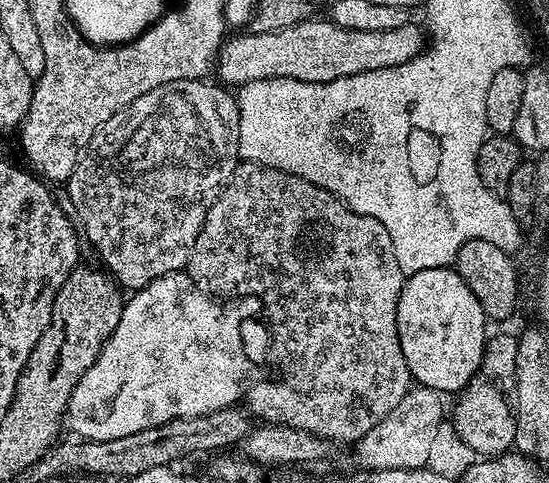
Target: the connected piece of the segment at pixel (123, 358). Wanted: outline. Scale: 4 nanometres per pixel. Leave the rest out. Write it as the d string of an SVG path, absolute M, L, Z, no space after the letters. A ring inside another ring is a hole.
M185 270L173 271L148 285L144 285L138 291L133 292L123 302L120 313L120 325L108 337L108 341L102 346L102 352L96 357L92 369L80 377L80 381L74 386L74 392L68 405L64 423L67 428L75 431L79 440L85 441L116 441L116 437L128 437L128 433L140 433L140 429L152 429L156 425L164 425L168 421L176 421L180 417L200 417L208 413L216 413L216 409L233 407L243 398L246 379L246 343L242 340L242 327L238 319L225 307L225 302L219 301L209 291L198 286Z

